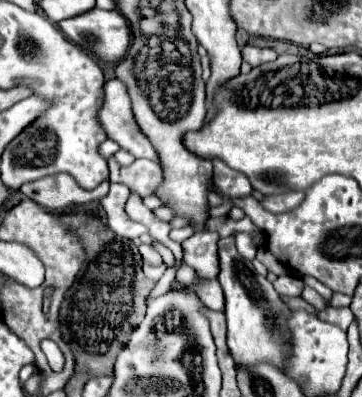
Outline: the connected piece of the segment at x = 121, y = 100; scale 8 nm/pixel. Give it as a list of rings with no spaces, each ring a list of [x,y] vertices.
[[[117,78],[105,84],[105,102],[99,112],[99,122],[101,126],[105,126],[107,136],[119,142],[123,150],[129,150],[135,158],[147,158],[159,164],[159,156],[153,144],[141,132],[133,116],[127,86]]]

